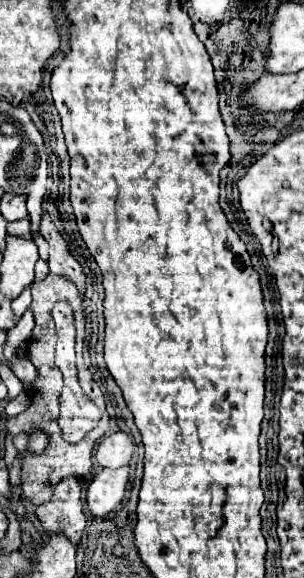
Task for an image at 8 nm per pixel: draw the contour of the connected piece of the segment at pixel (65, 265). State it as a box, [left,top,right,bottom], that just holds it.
[40,213,86,299]

